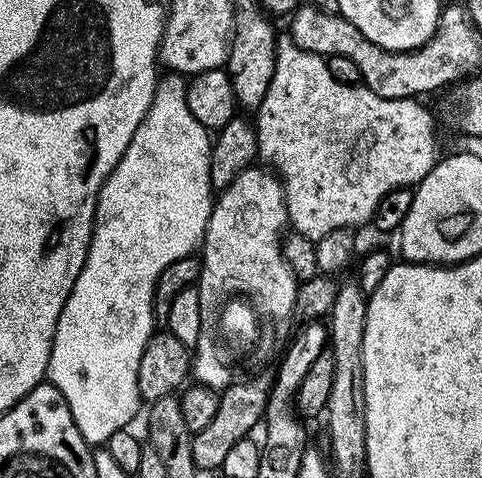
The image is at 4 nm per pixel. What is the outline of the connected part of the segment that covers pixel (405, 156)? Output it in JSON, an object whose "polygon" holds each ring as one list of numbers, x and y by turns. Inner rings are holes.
{"polygon":[[280,32,275,39,277,49,277,65,274,66,273,81,265,95,264,101,256,110,255,124,258,133,258,156,270,168,276,171,280,179,283,180,284,191,286,193,286,211,288,224,303,237,315,242,320,241,328,233,333,233,334,229,346,227,357,229,359,225,367,224,374,218,377,205,386,193,395,188,418,186,425,176,432,171,439,160,437,153,437,141,435,139,435,123,430,111,421,103,418,98,385,98,379,97,377,93,366,87,364,84,348,84,337,81,327,67,326,58,317,54,309,53,308,50,301,49,292,41,290,32]]}

